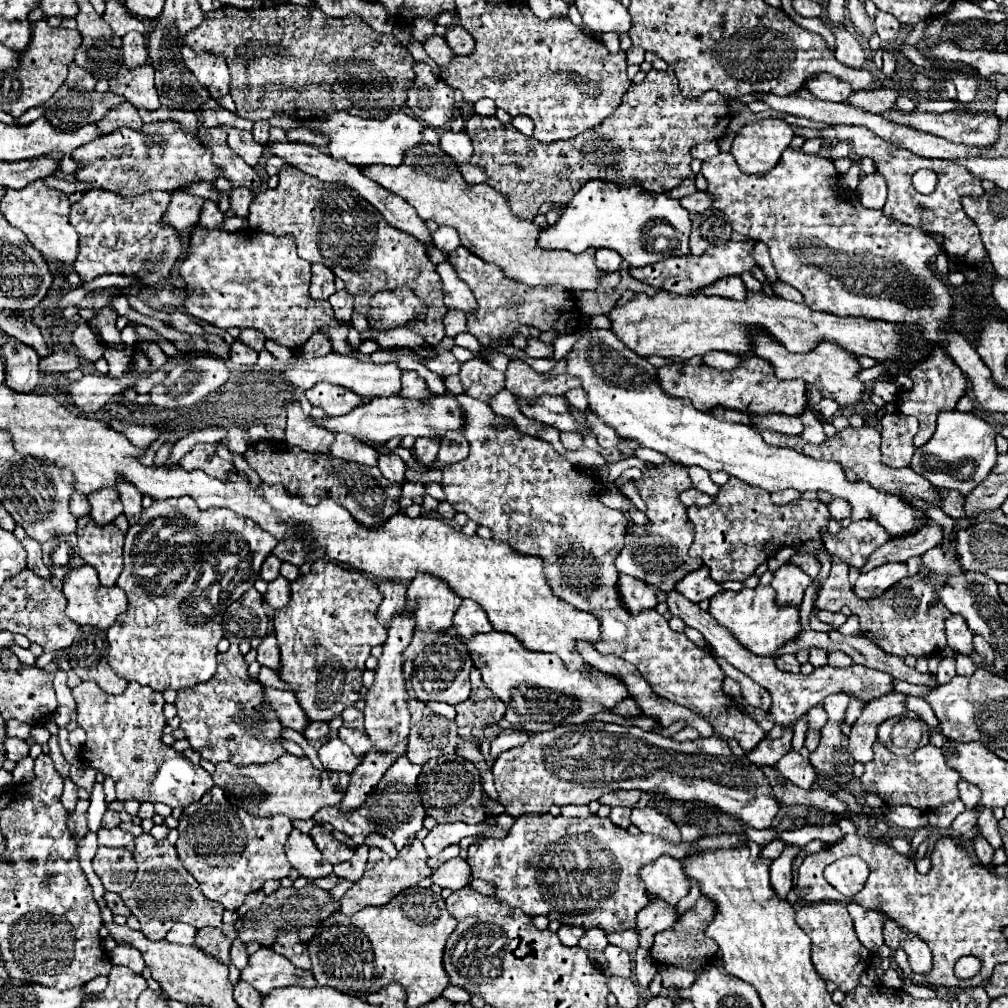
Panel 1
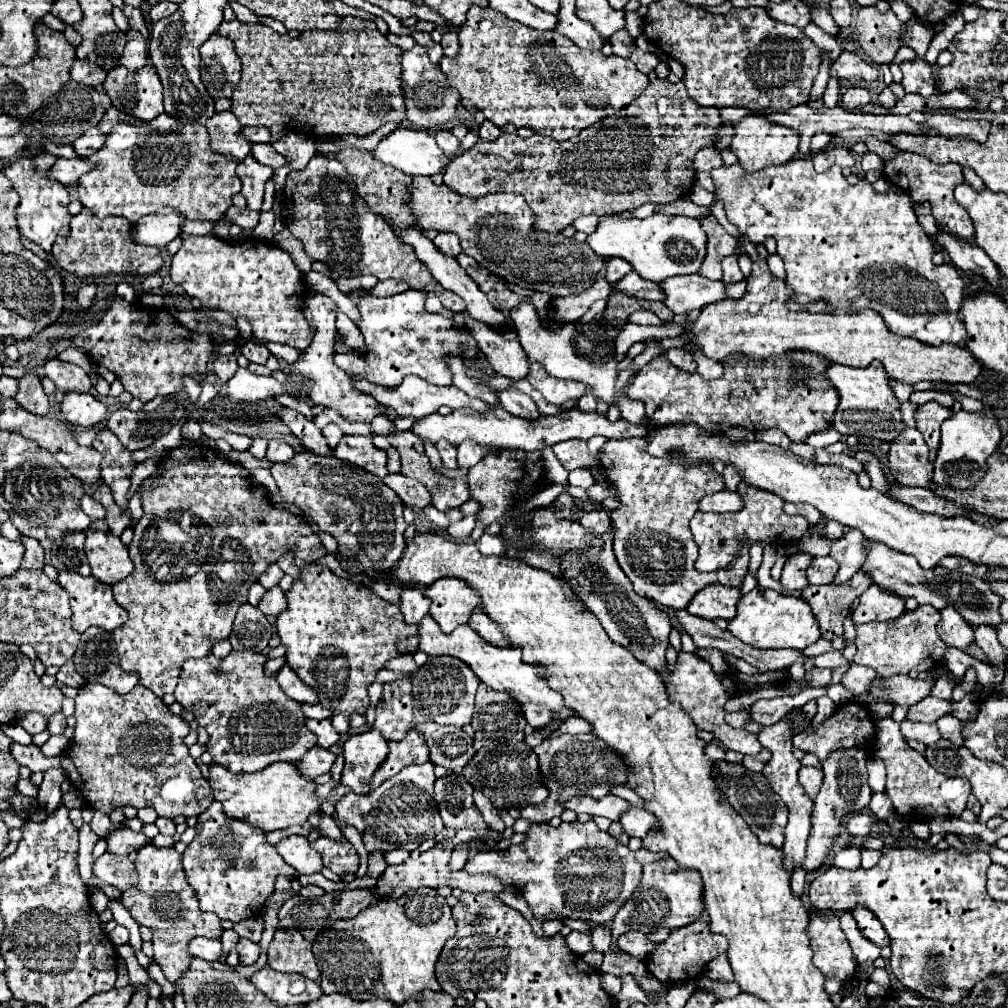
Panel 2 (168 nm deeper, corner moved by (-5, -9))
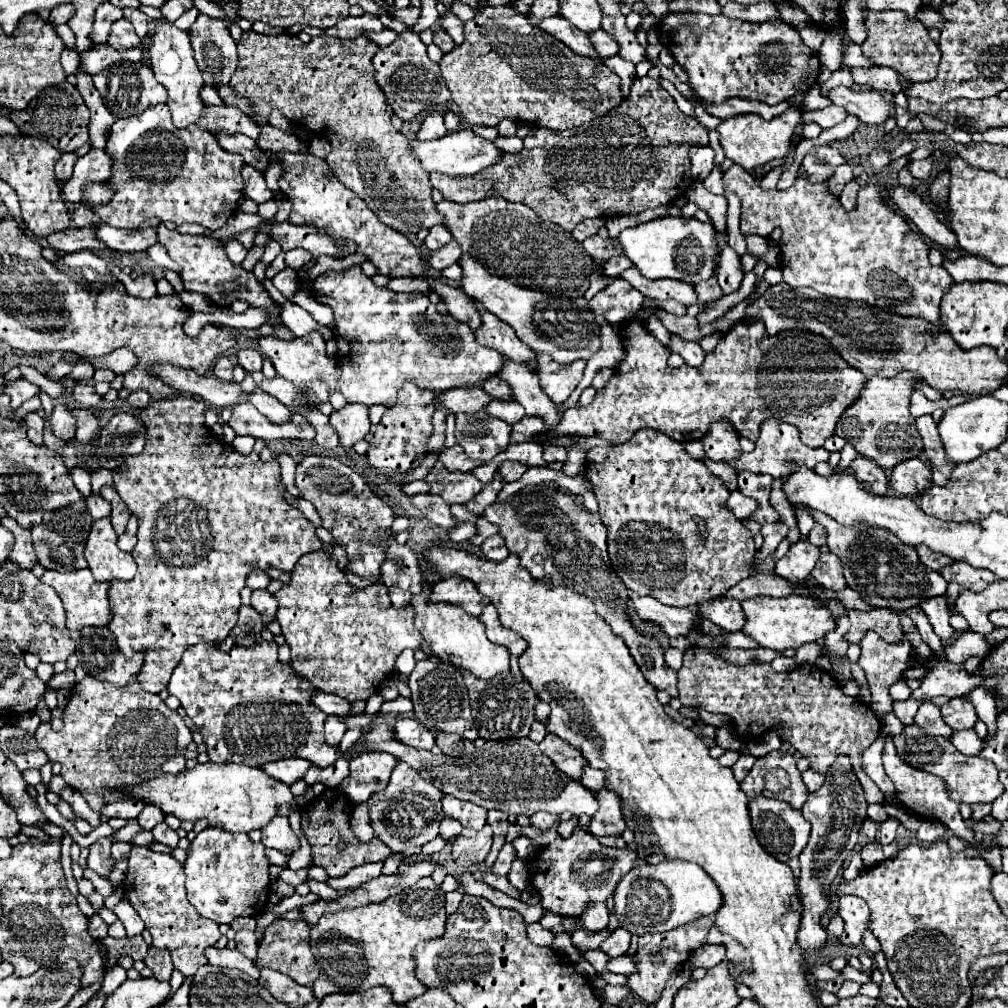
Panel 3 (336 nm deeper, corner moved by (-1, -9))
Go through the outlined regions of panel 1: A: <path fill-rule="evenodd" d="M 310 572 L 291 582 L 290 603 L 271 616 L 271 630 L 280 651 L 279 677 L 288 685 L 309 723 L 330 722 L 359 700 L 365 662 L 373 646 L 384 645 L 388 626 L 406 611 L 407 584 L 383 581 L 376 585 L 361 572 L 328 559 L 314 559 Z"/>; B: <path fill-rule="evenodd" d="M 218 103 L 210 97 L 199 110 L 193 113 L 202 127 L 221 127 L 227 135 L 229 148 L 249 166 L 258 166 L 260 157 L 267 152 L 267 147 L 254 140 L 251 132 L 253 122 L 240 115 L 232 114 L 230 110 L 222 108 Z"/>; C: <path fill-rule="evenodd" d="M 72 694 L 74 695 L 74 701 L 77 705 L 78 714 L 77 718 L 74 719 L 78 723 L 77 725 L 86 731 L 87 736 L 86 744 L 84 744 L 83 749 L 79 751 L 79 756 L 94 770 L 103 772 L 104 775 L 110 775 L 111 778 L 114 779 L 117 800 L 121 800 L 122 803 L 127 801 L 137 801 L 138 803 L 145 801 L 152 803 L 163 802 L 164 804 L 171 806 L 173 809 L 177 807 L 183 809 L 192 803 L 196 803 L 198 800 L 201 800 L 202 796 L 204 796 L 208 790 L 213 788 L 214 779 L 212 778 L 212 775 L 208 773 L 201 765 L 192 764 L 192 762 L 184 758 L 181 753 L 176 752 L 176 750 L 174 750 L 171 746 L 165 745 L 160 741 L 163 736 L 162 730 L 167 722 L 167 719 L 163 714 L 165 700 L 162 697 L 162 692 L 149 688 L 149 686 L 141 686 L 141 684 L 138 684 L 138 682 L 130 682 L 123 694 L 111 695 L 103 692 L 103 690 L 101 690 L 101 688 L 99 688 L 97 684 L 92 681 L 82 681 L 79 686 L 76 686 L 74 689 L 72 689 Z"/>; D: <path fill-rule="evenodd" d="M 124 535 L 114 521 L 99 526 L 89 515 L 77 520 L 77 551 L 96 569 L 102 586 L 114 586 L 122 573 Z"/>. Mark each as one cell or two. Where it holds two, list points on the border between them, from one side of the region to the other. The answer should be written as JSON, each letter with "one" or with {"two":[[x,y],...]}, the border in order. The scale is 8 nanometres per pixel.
{"A":{"two":[[377,585],[376,587],[382,598],[375,616],[386,629]]},"B":{"two":[[221,127],[240,127],[250,131]]},"C":"one","D":"one"}

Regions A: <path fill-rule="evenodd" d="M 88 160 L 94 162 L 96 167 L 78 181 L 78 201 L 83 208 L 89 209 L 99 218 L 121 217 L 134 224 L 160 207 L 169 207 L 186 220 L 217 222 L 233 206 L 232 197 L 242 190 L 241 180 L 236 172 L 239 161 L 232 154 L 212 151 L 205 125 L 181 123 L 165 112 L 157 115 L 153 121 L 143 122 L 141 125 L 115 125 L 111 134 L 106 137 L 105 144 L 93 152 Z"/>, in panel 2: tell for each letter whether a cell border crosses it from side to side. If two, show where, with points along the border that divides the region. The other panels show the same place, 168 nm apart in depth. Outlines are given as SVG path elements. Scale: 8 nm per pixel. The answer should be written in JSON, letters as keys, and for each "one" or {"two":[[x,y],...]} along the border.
{"A":"one"}

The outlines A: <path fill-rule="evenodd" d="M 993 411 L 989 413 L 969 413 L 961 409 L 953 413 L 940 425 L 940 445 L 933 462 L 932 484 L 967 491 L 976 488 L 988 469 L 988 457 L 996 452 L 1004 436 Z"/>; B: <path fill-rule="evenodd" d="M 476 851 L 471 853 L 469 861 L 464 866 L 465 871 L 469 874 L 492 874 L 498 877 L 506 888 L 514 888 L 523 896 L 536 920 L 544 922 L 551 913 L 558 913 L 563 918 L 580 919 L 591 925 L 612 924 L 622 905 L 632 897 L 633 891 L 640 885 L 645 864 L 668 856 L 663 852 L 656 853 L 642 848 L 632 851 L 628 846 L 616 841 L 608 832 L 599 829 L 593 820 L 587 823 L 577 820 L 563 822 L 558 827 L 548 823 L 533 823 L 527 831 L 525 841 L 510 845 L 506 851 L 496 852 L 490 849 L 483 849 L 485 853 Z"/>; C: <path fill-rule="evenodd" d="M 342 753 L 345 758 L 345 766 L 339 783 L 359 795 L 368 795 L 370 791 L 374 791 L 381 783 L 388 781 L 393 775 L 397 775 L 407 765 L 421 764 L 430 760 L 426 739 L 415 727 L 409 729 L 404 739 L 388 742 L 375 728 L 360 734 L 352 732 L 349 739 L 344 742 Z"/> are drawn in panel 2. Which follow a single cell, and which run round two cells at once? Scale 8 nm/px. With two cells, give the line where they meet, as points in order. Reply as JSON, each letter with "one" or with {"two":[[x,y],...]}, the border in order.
{"A":"one","B":"one","C":{"two":[[388,742],[388,755],[372,775],[370,790]]}}

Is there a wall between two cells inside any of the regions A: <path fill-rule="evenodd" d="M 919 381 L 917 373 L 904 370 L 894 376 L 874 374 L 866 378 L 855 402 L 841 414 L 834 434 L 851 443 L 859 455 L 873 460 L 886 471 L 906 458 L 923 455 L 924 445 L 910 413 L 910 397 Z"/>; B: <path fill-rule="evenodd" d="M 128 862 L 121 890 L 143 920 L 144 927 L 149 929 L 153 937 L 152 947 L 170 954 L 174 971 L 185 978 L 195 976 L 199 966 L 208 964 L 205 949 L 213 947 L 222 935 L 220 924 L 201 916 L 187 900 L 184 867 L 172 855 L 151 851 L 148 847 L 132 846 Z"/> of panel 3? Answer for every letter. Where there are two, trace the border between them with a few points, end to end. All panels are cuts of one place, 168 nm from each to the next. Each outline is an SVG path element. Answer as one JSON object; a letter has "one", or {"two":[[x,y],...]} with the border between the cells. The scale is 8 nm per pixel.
{"A":"one","B":"one"}

